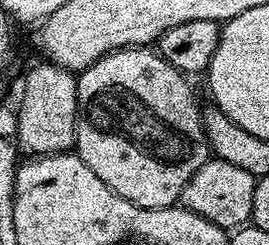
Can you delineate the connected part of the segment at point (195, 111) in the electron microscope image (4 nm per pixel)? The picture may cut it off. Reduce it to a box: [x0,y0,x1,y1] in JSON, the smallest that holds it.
[74,47,213,209]

